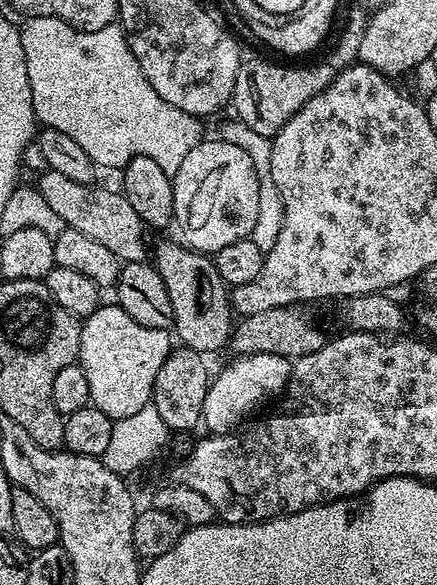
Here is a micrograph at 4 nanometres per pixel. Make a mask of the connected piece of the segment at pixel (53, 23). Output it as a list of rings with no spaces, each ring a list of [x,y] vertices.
[[[49,16],[30,18],[22,27],[21,44],[25,48],[25,68],[29,68],[29,88],[33,92],[33,108],[35,109],[36,119],[44,127],[56,129],[57,132],[65,133],[70,139],[77,140],[77,143],[81,144],[82,151],[89,156],[96,167],[102,168],[106,164],[107,142],[111,142],[113,157],[126,160],[137,156],[149,156],[166,174],[174,176],[177,168],[181,168],[181,160],[185,160],[185,156],[189,156],[189,152],[193,152],[193,148],[197,148],[197,144],[204,141],[203,126],[199,123],[202,121],[196,115],[181,112],[181,108],[173,108],[173,104],[161,100],[161,96],[157,96],[157,92],[153,92],[153,84],[149,84],[149,80],[145,80],[145,72],[141,72],[141,68],[129,48],[127,34],[122,25],[112,24],[105,28],[97,28],[97,32],[85,32],[84,30],[75,29],[70,22],[63,22],[60,18],[50,18]]]

